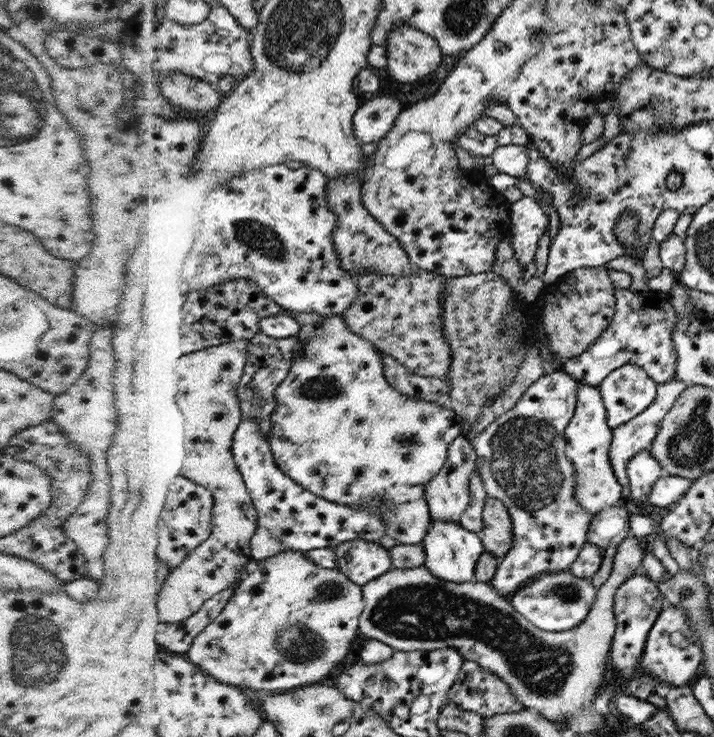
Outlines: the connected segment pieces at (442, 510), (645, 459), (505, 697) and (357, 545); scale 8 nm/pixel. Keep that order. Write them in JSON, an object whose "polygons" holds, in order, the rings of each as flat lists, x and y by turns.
{"polygons":[[[461,434,449,447,447,462,442,470,426,486,427,504,430,505,431,521,456,523,471,504,471,479,478,465,478,454,471,441]],[[641,450,630,459,626,472,629,478,628,499,642,504,648,503,649,494,661,477,660,463,647,450]],[[475,661,463,662,447,700,461,709,478,713,482,718,526,709,515,699,507,681,500,680]],[[350,541,336,548,339,570,364,587,393,569,392,554,379,543]]]}

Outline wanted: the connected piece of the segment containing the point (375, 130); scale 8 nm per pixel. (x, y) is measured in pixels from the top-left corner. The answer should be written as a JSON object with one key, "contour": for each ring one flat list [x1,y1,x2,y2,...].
{"contour":[[377,96,363,101,363,106,355,114,355,135,363,145,379,143,391,134,395,120,402,111,396,96]]}

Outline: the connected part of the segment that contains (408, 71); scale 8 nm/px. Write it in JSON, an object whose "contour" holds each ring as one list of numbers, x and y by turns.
{"contour":[[399,24,388,41,389,72,394,80,413,84,426,78,442,62,435,37]]}

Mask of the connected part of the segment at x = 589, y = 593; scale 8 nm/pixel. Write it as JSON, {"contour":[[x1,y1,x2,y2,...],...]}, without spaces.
{"contour":[[567,569,541,575,509,599,511,604,538,628,546,632,562,632,578,627,587,618,597,595,598,590,592,586,590,580,578,578]]}

